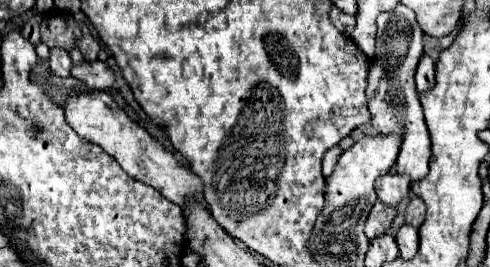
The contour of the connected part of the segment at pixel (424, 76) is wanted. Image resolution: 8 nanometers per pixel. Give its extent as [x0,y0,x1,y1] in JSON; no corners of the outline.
[415,54,435,94]

